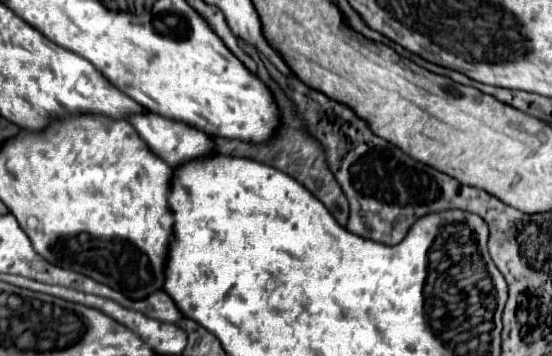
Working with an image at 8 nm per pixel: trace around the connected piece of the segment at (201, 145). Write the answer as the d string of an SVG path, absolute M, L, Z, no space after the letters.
M146 114L146 118L126 118L134 128L136 132L140 134L140 138L150 146L150 150L160 156L168 166L178 166L182 164L184 160L192 160L192 158L200 158L200 156L206 156L210 152L214 152L214 142L210 140L208 134L202 134L202 130L196 130L194 126L186 124L186 122L178 122L178 120L168 120L160 114Z

